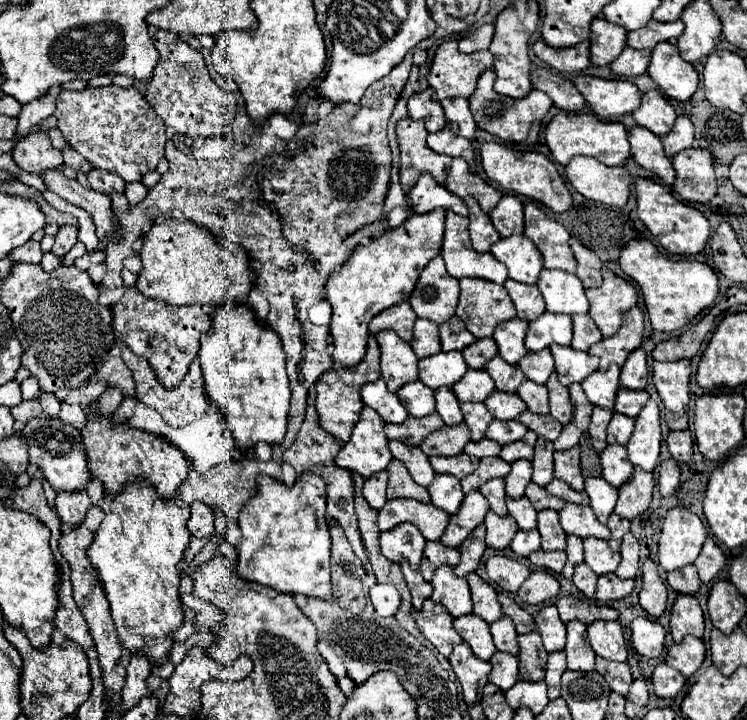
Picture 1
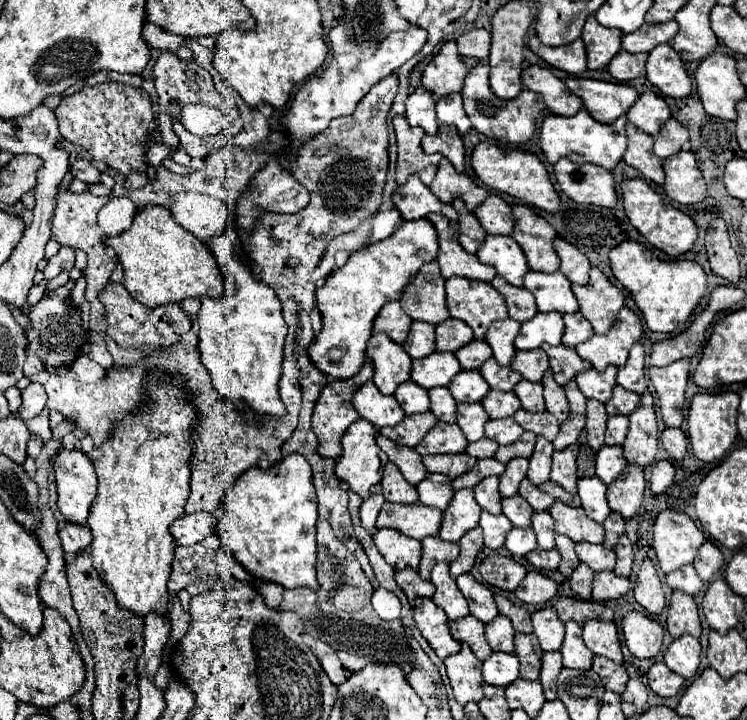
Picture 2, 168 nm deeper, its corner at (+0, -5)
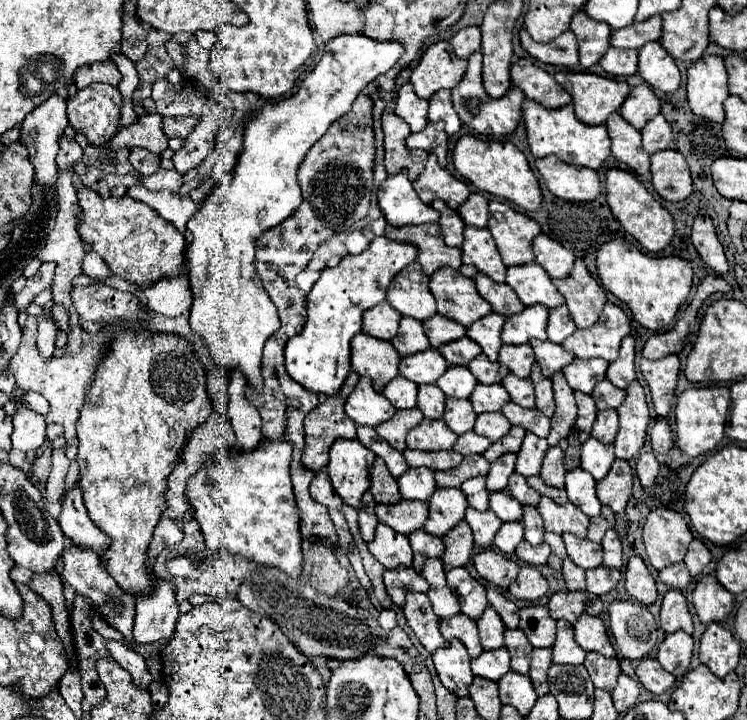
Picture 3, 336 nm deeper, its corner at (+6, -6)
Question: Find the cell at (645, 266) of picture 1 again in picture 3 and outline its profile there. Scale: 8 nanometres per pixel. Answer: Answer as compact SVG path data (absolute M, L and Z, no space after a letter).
M622 238L606 242L596 256L602 286L632 310L636 322L654 332L660 332L672 324L672 318L692 288L692 266L688 260L678 256L654 258L642 254L636 246L626 244Z

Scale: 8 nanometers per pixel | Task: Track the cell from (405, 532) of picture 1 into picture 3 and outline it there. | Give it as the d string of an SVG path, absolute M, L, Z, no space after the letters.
M380 524L376 528L376 538L368 544L368 548L384 568L412 566L412 548L408 538L394 532L386 524Z

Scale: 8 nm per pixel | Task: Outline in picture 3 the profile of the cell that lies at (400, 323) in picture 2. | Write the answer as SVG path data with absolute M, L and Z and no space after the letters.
M382 300L370 310L366 310L366 314L362 316L362 322L364 322L362 332L380 340L392 340L398 332L400 318L402 316L386 300Z

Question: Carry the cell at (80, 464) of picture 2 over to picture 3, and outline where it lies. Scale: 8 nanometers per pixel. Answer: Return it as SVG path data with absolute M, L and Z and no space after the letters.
M80 486L70 488L68 494L62 498L62 514L58 516L58 524L64 536L74 546L94 550L100 558L110 546L110 538L106 538L106 534L98 530L98 526L94 526L94 522L88 518Z

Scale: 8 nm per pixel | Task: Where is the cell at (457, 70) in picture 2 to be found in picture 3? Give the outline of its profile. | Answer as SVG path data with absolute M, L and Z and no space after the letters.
M436 40L424 50L418 66L410 74L410 82L414 92L428 100L440 88L454 88L462 80L466 66L466 60L454 56L448 40Z

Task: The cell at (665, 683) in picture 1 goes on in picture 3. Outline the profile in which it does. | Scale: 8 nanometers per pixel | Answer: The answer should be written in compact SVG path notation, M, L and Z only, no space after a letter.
M642 658L636 666L636 676L642 682L642 686L654 694L666 692L676 682L676 678L670 672L666 672L656 658Z

